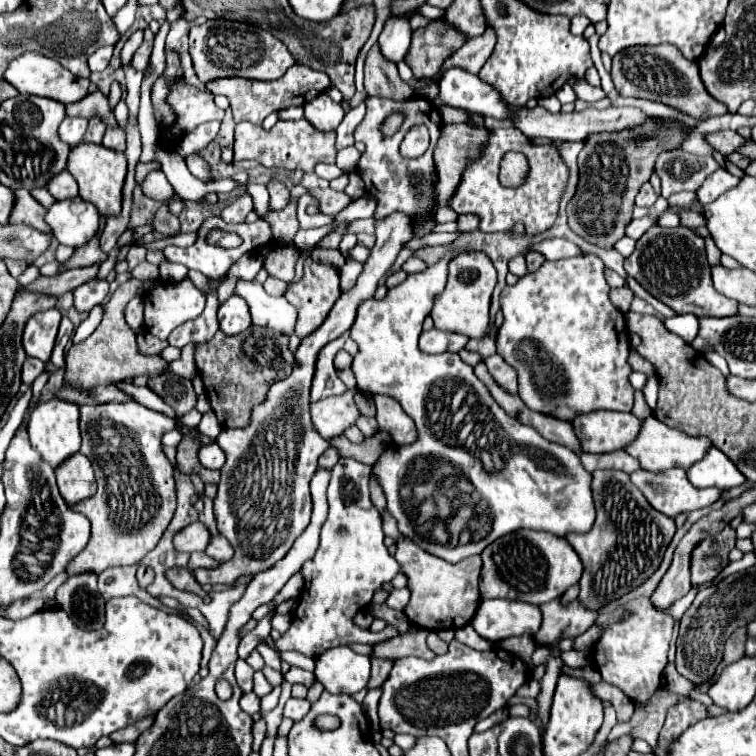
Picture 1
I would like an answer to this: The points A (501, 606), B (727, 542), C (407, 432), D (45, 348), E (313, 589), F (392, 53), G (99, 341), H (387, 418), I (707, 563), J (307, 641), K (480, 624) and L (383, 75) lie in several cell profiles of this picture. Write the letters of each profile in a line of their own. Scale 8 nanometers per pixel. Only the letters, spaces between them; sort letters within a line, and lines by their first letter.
A K
B I
C H
D
E J
F
G
L

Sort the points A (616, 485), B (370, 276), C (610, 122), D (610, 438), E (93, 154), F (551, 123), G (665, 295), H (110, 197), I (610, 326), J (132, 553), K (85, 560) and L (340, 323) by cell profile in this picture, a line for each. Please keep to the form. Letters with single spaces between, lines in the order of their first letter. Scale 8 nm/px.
A
B L
C F
D
E H
G
I
J K

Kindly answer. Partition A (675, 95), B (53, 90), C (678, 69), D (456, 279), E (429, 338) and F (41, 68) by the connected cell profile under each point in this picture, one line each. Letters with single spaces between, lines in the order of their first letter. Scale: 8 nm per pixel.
A C
B F
D
E

